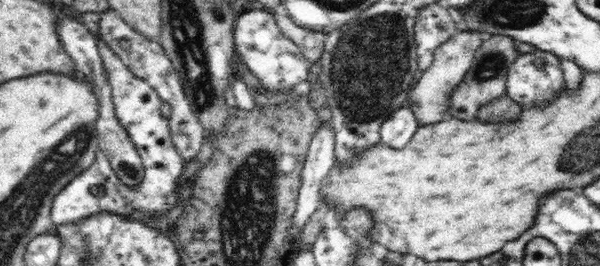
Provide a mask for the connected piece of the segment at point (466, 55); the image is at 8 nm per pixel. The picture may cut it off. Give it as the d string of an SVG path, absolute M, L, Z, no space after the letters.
M465 30L458 32L449 37L443 44L440 44L434 50L434 58L431 66L423 71L416 84L409 91L409 106L415 112L415 118L420 125L434 124L449 116L450 94L454 90L454 86L462 81L466 72L470 69L474 61L475 54L479 50L479 46L483 44L486 35L476 33L475 30Z

